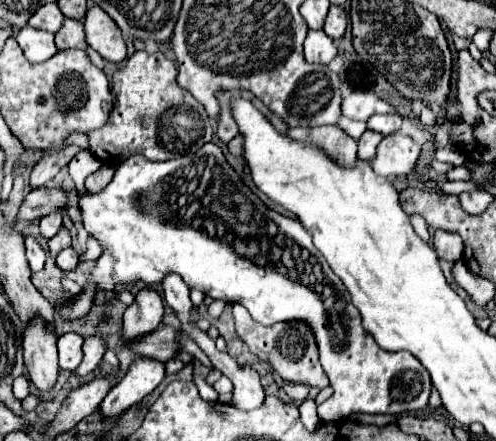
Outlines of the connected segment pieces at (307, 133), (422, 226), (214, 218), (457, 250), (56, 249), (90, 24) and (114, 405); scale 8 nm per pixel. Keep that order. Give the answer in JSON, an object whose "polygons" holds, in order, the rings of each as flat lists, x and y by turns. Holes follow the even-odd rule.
{"polygons":[[[319,126,309,130,291,128,289,136,293,140,311,140,319,148,323,148,323,152,331,156,331,160,337,160,337,164,343,164,345,168,353,168,357,162,357,142,339,126]],[[411,216,411,224,413,224,413,230,415,230,415,234,421,238,421,240,425,240,425,242,429,242,429,230,427,230,427,224,425,224,425,220,421,218,421,216]],[[207,142,191,156,165,162,151,162,139,154,129,156,115,170,111,184,97,194,87,192,79,200,79,208,85,230,101,242,103,254,93,268,83,294,71,306,61,306,63,318,75,320,85,316,101,290,113,290,117,284,133,284,139,280,145,282,145,286,157,286,167,272,177,272,189,288,201,290,213,300,241,304,265,326,297,320,305,322,315,332,321,366,333,388,333,396,317,408,323,424,347,418,351,412,403,414,423,410,429,404,431,378,421,362,409,352,387,352,375,344,375,338,361,326,359,310,351,304,351,294,343,286,343,280,331,272,323,254,313,246,311,234,297,218,267,208,243,184,217,144],[177,212,185,212,185,222],[217,234,225,234,225,242]],[[435,230,433,234,433,248,439,258,457,262,463,256,463,240,455,232,443,232]],[[61,228,51,240,49,240,49,250,51,250,51,256,57,258,57,254,63,250,63,248,69,248,71,246,71,236,65,228]],[[93,6,87,10,85,18,85,38,87,44,103,56,107,62,123,62,127,56,127,48,117,24,99,8]],[[141,358,133,362,125,378,109,390,109,394,99,404,99,412,103,418,117,418,137,402,141,402,147,394,151,394,157,384,165,378,165,366,153,358]]]}

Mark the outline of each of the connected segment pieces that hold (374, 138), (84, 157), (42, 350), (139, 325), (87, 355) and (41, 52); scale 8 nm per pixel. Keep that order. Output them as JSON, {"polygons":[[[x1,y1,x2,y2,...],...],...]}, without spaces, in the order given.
{"polygons":[[[365,130,363,136,359,138,359,160,373,160,381,140,383,140,383,136,379,132]],[[81,150,71,159,68,171,79,195,86,191,84,183,87,176,97,171,102,164,103,162,98,160,89,150]],[[31,320,31,324,25,326,25,368,29,372,29,380,37,386,37,390,51,390,57,380,57,338,57,332,47,332,47,324,41,320]],[[141,288,133,304,123,314,123,338,133,340,145,336,161,326,163,300,157,290]],[[99,336,85,338,85,342,83,342,83,362,77,366,75,374,77,376,89,376,97,368,97,364,101,362,105,348,107,346]],[[25,26,19,30,17,42,19,42,21,50,25,52,27,60,31,60,31,62,43,62,57,52,53,34,49,34,45,30,31,28,31,26]]]}

